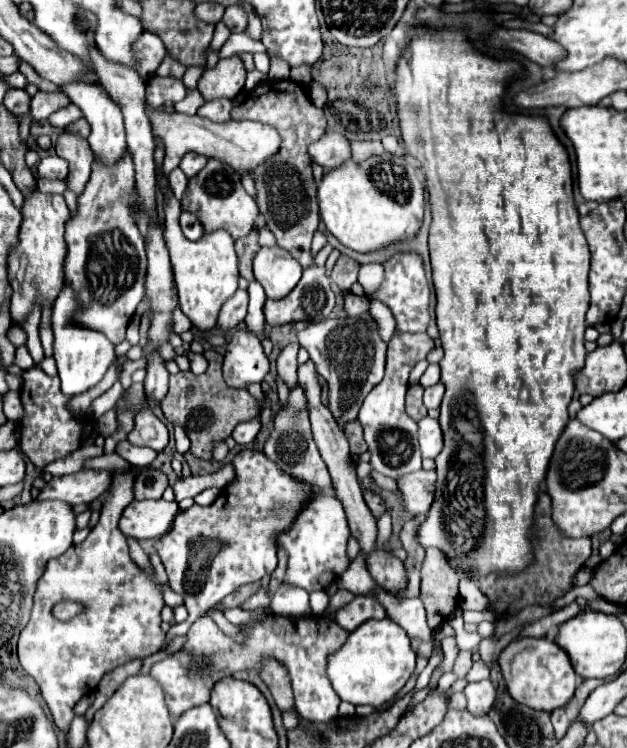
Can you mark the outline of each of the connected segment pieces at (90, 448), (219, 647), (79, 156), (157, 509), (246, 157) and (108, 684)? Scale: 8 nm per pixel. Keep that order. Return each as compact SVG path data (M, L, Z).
M96 444L79 447L76 451L64 459L56 460L48 464L42 471L42 474L50 473L53 476L72 474L82 469L84 462L93 457L102 456L104 448Z
M274 614L274 616L264 616L260 620L252 620L248 624L250 628L244 630L248 634L248 640L242 646L234 642L230 636L226 636L208 616L202 616L192 624L188 632L186 648L152 666L150 676L162 686L170 714L178 718L188 708L206 704L210 698L212 684L216 684L228 674L234 676L236 672L248 668L260 670L262 656L270 656L286 664L292 678L296 710L302 718L312 722L328 722L336 718L340 698L326 676L326 662L332 652L342 648L342 644L348 638L348 632L342 630L334 620L328 620L324 616L286 618Z
M60 132L56 140L56 154L70 162L70 176L68 176L68 188L76 194L82 194L88 178L90 178L90 166L94 162L94 154L86 140L80 140L80 136L72 136L72 132Z
M134 500L124 508L118 528L124 536L132 536L136 540L160 538L170 530L176 514L178 514L176 502Z
M146 104L146 112L152 124L154 138L164 144L162 168L164 168L166 178L168 178L168 172L172 172L180 164L182 156L188 152L204 154L206 158L216 158L222 164L232 164L232 168L242 176L244 172L252 174L256 166L264 164L270 156L274 156L280 150L280 134L270 124L260 124L252 120L250 122L228 120L224 124L216 124L198 114L188 116L180 112L166 112L164 108L148 108L148 104Z
M132 660L132 662L124 664L124 666L120 666L120 668L112 670L112 672L108 672L108 674L100 680L100 684L98 684L98 688L96 688L96 700L94 700L94 704L88 708L86 718L92 720L94 712L100 710L100 706L118 690L118 686L120 686L128 676L138 674L140 666L142 666L142 660Z

